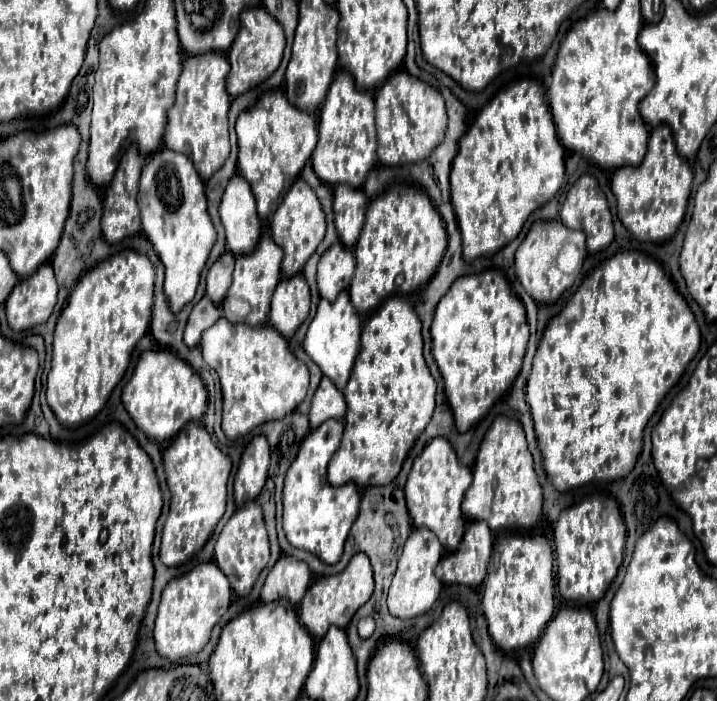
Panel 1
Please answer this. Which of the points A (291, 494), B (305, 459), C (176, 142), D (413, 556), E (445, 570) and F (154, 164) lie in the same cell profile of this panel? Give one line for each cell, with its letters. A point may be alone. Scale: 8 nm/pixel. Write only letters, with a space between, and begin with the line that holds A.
A B
C
D
E
F

